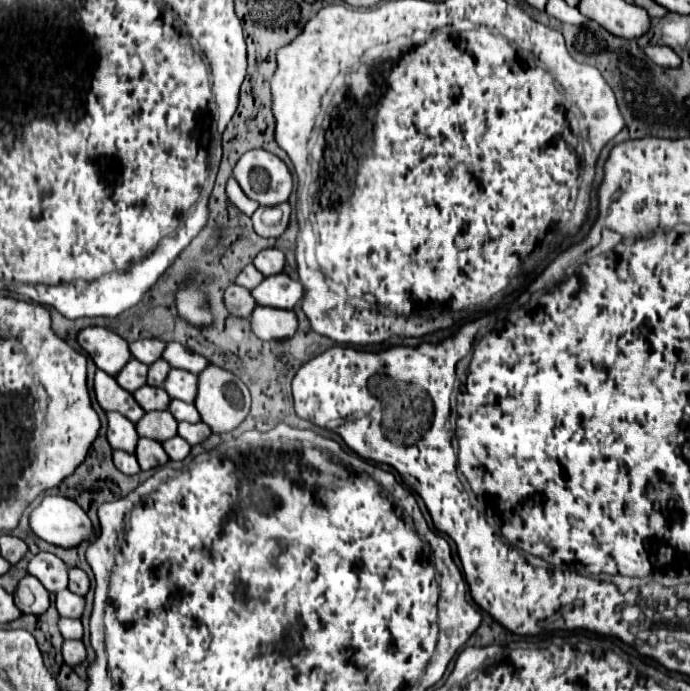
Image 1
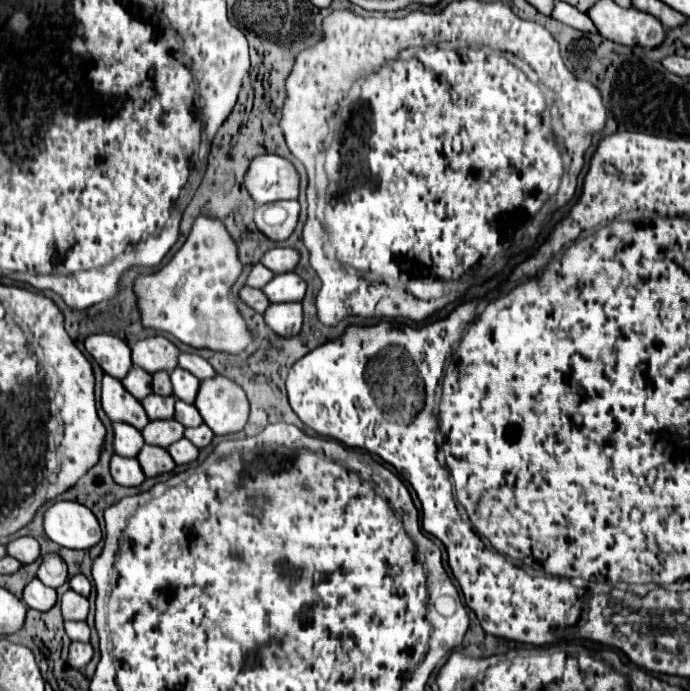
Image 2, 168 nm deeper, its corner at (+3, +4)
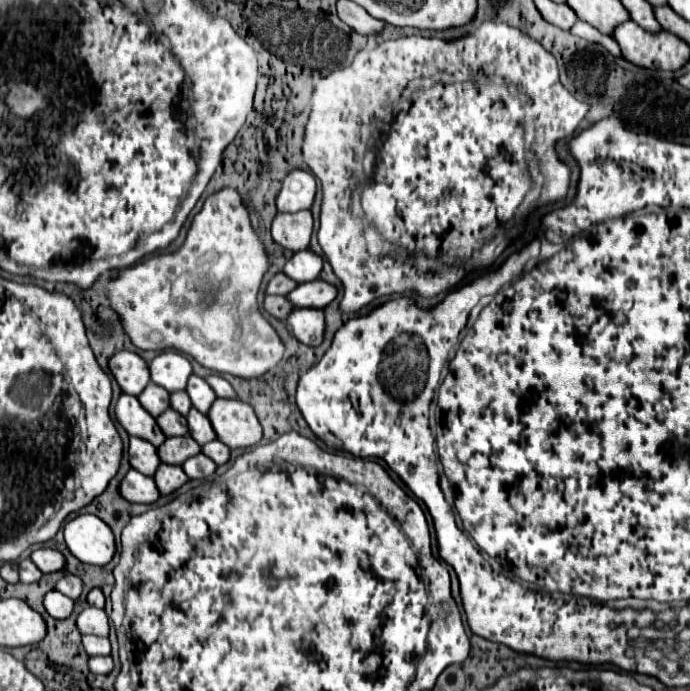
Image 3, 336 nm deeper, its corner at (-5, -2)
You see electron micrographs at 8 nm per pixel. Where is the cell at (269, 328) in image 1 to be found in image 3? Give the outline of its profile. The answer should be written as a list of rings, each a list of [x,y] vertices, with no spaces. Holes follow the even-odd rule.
[[[296,308],[288,320],[292,334],[306,346],[320,346],[324,340],[324,312],[316,308]]]

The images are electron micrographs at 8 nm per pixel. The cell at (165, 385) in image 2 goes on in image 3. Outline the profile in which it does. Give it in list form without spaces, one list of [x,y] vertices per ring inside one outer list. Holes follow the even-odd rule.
[[[174,392],[174,394],[170,396],[170,406],[172,406],[178,414],[188,416],[188,410],[192,408],[192,402],[190,402],[190,398],[188,398],[186,392]]]

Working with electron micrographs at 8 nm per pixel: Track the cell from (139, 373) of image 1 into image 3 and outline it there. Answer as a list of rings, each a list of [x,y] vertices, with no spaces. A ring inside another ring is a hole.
[[[148,384],[148,388],[138,396],[144,410],[148,410],[154,418],[158,418],[164,410],[170,408],[170,394],[156,384]]]

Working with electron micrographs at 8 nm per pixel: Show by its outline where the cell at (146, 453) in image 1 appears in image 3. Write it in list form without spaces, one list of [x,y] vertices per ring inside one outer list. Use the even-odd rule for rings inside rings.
[[[160,464],[160,468],[154,474],[154,480],[156,480],[160,494],[166,496],[166,494],[172,494],[174,490],[178,490],[180,486],[184,486],[188,482],[188,476],[184,474],[184,470],[180,466]]]

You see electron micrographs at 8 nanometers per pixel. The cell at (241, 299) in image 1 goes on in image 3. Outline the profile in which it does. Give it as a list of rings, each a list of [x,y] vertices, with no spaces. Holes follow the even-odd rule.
[[[266,296],[264,300],[264,308],[278,320],[286,320],[288,314],[294,310],[292,308],[292,302],[286,298],[286,296]]]

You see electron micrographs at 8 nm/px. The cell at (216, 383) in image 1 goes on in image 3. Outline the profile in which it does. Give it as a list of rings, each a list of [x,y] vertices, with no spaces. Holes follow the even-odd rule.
[[[218,398],[208,418],[218,434],[218,440],[228,448],[250,448],[262,440],[262,426],[250,404],[242,400]]]

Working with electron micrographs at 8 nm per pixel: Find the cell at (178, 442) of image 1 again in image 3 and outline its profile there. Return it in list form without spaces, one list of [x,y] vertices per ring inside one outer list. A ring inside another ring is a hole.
[[[198,454],[198,456],[188,458],[188,460],[182,464],[182,468],[184,468],[184,472],[188,474],[188,478],[202,480],[202,478],[208,478],[210,474],[214,474],[216,464],[214,464],[206,454]]]

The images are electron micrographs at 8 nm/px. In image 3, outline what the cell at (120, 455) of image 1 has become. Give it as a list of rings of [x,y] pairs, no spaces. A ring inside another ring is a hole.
[[[134,468],[122,480],[120,494],[128,502],[138,502],[138,504],[154,504],[160,498],[160,492],[154,484],[154,478],[144,476]]]

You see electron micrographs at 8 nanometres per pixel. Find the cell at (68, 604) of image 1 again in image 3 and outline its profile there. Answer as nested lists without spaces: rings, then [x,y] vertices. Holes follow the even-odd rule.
[[[86,606],[78,616],[78,630],[80,634],[94,634],[94,636],[108,636],[110,624],[104,610]]]

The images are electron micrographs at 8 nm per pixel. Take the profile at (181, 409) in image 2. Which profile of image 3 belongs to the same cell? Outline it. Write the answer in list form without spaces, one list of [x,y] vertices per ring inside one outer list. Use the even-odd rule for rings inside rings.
[[[192,408],[190,414],[188,414],[188,428],[190,428],[190,436],[192,436],[200,446],[204,446],[204,444],[216,440],[216,432],[214,432],[214,428],[212,428],[208,416],[196,412],[194,408]]]

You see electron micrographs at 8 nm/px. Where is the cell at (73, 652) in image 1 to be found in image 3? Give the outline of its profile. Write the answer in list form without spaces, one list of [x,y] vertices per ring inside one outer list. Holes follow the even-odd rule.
[[[96,656],[88,660],[88,666],[94,674],[110,674],[114,668],[114,662],[110,656]]]

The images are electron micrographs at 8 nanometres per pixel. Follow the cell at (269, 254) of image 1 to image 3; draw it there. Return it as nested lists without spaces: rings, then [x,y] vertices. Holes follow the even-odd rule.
[[[300,250],[296,252],[284,266],[284,274],[288,274],[298,284],[316,280],[322,272],[322,258],[314,254],[312,250]]]

